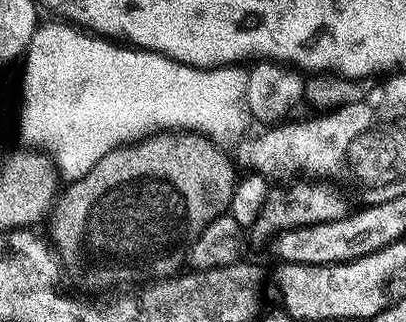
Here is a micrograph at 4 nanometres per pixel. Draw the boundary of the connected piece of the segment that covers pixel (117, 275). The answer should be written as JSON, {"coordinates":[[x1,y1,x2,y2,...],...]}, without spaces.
{"coordinates":[[182,131,154,133,151,137,145,138,144,141,136,141,134,145,123,145,120,149,109,151,109,155,102,157,81,179,70,182,66,186,67,190,64,193,62,190,56,196,49,210,49,220,51,219,51,237,49,236,49,241,53,246,55,256,59,258,66,280,68,277,73,284,80,285,83,289,111,289,114,285,127,285,130,281,143,283,148,279,176,276,188,264,189,250,198,236,205,231,205,227,208,227,209,223,230,210,231,196,235,190,237,180,237,169,232,158,228,154,227,158,223,153,226,152,220,146,207,137,202,137,199,133,185,133]]}

